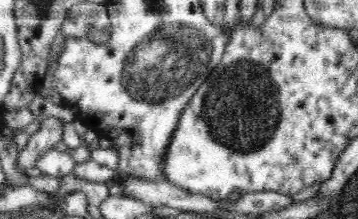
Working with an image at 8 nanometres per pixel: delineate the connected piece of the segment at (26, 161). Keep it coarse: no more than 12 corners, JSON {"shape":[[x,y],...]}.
{"shape":[[46,117],[18,151],[17,167],[34,168],[64,134],[63,121]]}

